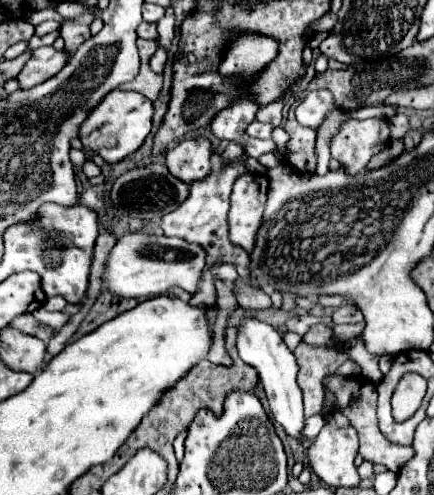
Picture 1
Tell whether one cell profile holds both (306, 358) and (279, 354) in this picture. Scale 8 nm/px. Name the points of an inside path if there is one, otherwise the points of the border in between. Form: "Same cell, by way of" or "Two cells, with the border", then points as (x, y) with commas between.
Two cells, with the border (293, 353), (299, 365), (297, 384), (302, 390), (304, 415), (306, 418)

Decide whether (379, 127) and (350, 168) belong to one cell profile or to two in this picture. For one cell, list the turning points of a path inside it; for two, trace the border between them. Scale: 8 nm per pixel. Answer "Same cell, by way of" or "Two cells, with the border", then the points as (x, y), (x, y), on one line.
Same cell, by way of (360, 152), (352, 168)

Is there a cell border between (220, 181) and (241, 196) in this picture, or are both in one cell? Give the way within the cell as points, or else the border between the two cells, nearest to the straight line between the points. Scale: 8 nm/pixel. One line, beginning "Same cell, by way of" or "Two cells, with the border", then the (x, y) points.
Two cells, with the border (247, 173), (241, 174), (241, 176), (239, 176), (239, 179), (235, 180), (230, 195), (230, 210), (227, 216), (228, 234)

